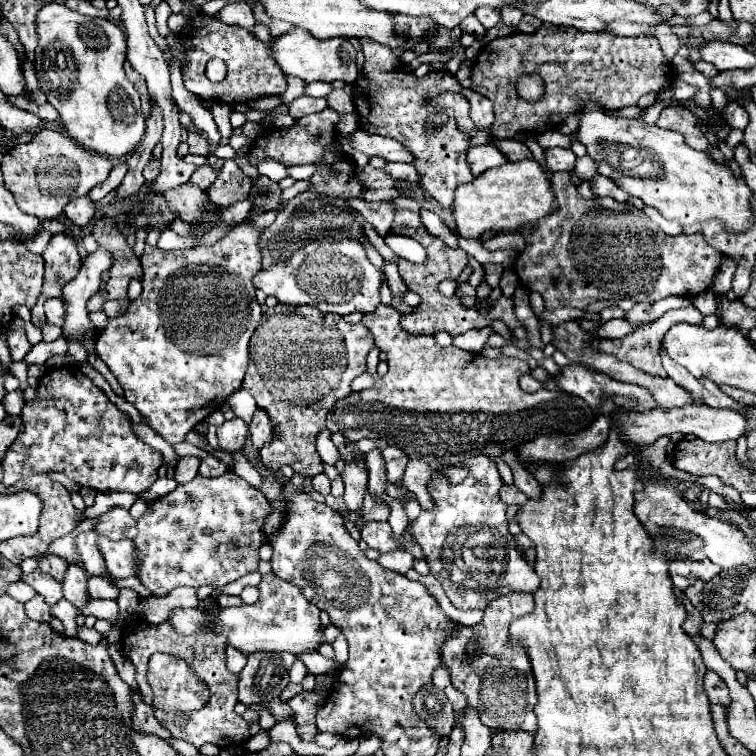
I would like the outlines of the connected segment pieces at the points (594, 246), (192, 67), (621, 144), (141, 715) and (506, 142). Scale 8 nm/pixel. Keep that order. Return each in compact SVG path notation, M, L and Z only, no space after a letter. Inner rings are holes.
M555 173L551 177L551 189L555 193L557 207L553 213L545 215L545 219L529 229L521 229L521 235L525 239L525 249L515 259L515 273L529 291L537 291L545 299L547 309L555 307L577 307L587 309L587 305L609 299L609 301L621 301L631 297L637 303L653 303L659 299L665 299L669 295L679 297L695 297L713 285L713 277L719 271L723 253L717 253L701 233L693 235L677 235L669 237L665 233L653 235L643 225L643 213L637 209L631 209L625 203L613 205L611 199L583 199L575 185L569 179L569 173Z
M199 15L179 33L179 39L183 41L187 61L187 69L183 69L185 87L201 99L233 105L233 103L249 103L263 95L281 95L287 89L287 77L269 57L269 47L239 25L227 25L215 17ZM213 57L225 61L227 65L227 75L219 83L209 81L205 75L205 65Z
M585 105L579 117L577 139L587 147L595 161L597 173L611 177L629 195L639 197L645 205L655 207L665 219L693 225L711 217L721 219L725 231L747 231L753 223L749 199L753 195L743 179L733 177L731 169L713 163L705 153L691 149L681 133L647 125L639 119L609 117L601 105Z
M133 695L135 701L135 713L133 713L133 725L137 731L145 731L145 733L153 733L161 739L171 739L171 733L153 717L153 711L145 705L139 705L139 695Z
M493 139L491 143L495 143L505 153L505 157L509 161L521 161L521 159L531 157L531 151L523 141L517 141L517 139Z

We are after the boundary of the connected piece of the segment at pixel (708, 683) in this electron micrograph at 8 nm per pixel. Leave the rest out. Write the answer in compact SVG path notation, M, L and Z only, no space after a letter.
M707 671L703 689L705 689L705 693L707 693L707 697L709 697L711 703L729 705L729 691L727 691L727 685L723 683L723 679L721 679L717 673Z

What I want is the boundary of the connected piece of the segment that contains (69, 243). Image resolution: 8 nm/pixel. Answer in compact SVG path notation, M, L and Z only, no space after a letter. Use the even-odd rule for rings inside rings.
M53 235L49 241L49 247L43 251L45 259L45 281L43 281L43 293L37 299L37 305L33 307L31 313L31 323L35 325L37 321L45 321L43 315L43 303L51 297L61 297L61 289L77 277L79 267L81 267L81 255L77 251L77 243L65 235Z

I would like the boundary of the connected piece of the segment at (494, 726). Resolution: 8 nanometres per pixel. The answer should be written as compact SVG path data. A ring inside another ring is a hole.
M511 593L507 597L499 597L489 603L487 617L479 625L469 629L459 627L455 637L445 641L443 645L443 663L449 667L453 687L467 697L467 703L479 711L481 721L491 731L537 729L537 717L533 713L537 705L537 693L535 693L537 687L533 681L533 669L529 669L529 657L525 657L525 649L521 649L521 645L509 645L511 619L525 615L531 609L533 609L531 593ZM469 639L473 639L477 643L477 649L481 651L471 665L467 665L463 657Z

